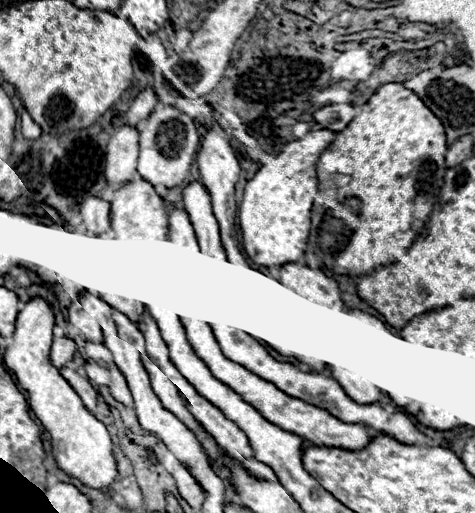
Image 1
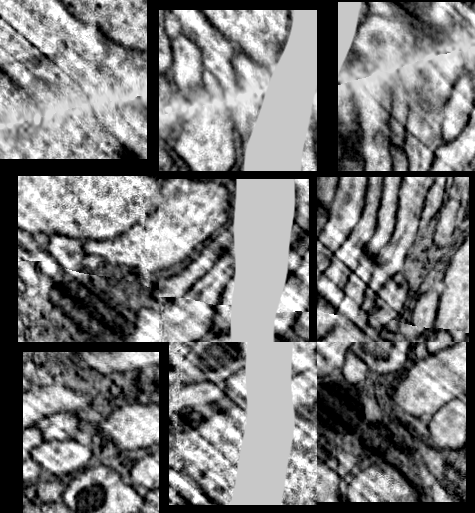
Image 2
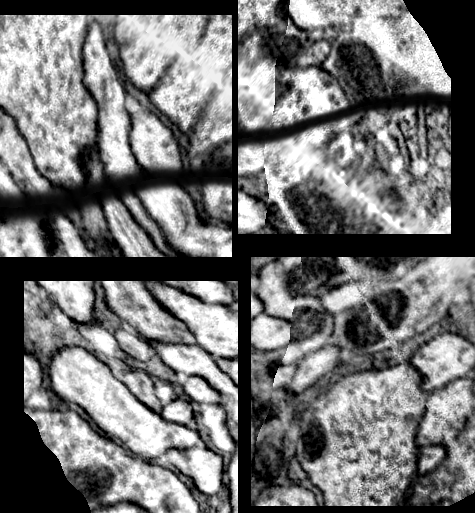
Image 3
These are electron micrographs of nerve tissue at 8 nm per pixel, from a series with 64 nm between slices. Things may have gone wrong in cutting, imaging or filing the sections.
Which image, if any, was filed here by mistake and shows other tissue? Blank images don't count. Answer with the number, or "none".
none

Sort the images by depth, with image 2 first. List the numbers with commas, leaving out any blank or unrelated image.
2, 1, 3

